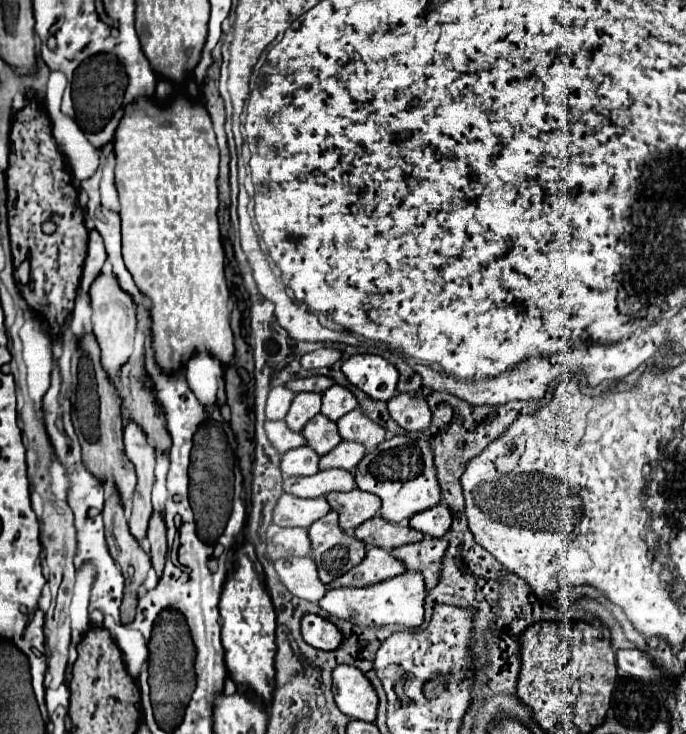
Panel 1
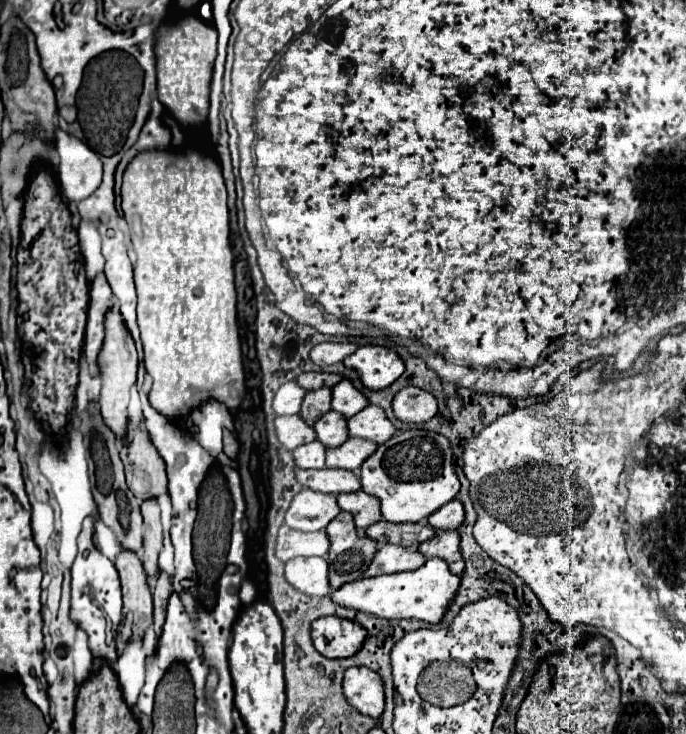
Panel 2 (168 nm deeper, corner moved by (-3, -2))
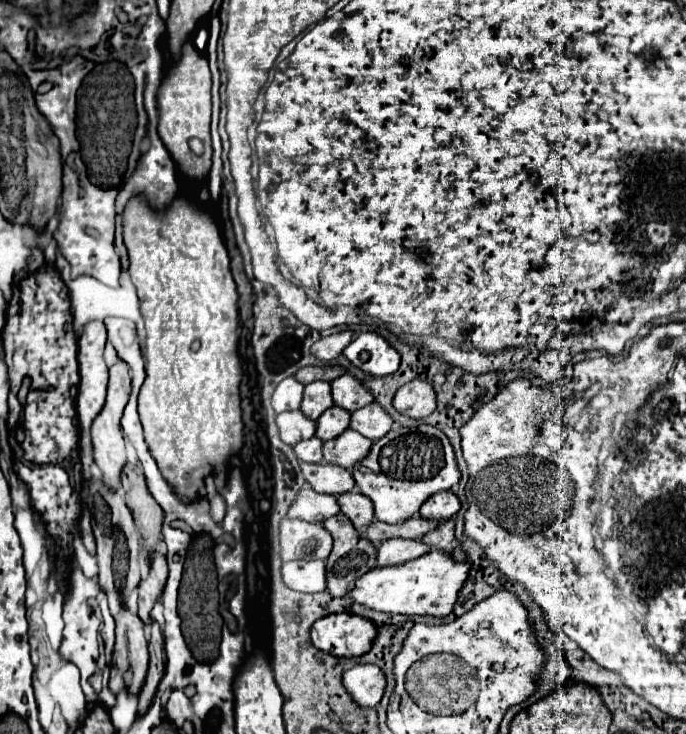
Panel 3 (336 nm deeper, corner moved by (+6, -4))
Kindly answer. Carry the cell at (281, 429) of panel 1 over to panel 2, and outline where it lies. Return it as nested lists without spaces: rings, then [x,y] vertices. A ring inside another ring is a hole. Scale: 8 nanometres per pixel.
[[[294,414],[294,416],[278,416],[276,418],[276,434],[278,434],[278,440],[288,450],[294,450],[300,444],[316,440],[314,428],[308,426],[302,420],[302,416],[298,416],[298,414]]]

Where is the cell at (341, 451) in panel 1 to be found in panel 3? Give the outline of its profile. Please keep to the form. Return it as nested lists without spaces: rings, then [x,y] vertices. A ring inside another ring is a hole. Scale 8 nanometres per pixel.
[[[347,428],[341,436],[323,444],[323,460],[327,464],[337,464],[351,470],[369,454],[371,444],[373,442],[369,438],[363,438],[359,432]]]

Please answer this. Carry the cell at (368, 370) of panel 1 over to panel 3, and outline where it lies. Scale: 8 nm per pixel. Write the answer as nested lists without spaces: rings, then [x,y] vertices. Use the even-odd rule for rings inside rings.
[[[359,334],[347,348],[345,358],[369,376],[387,376],[397,372],[401,356],[399,352],[379,334]]]

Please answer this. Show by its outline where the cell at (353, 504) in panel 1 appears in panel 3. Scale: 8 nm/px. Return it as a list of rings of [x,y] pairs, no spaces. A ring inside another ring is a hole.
[[[345,492],[337,498],[341,512],[353,522],[355,528],[363,528],[369,526],[375,518],[373,514],[373,502],[369,502],[369,498],[365,498],[359,492]]]

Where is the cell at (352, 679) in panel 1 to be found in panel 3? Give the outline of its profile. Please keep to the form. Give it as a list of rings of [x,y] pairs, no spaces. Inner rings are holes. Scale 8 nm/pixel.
[[[357,664],[343,674],[343,686],[359,706],[373,708],[381,702],[385,690],[385,676],[373,664]]]

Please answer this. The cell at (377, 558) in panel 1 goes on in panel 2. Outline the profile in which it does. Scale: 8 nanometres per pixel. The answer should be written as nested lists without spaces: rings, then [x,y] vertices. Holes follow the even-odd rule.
[[[386,544],[384,548],[378,550],[378,554],[374,556],[374,560],[364,576],[380,576],[380,574],[416,570],[424,562],[426,562],[426,556],[422,556],[418,550],[402,548],[398,544]]]

